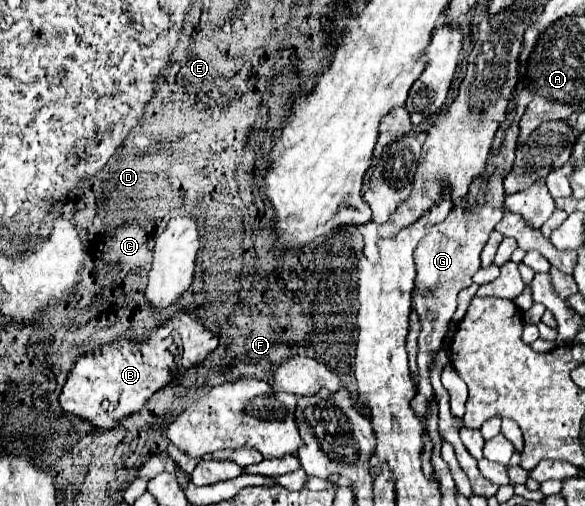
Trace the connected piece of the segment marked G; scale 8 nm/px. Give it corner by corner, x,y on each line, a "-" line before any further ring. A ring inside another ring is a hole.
522,90
518,96
518,110
516,110
518,116
506,130
506,140
502,142
500,152
496,156
488,158
486,174
482,178
482,180
486,180
486,184
478,184
478,180
474,180
470,194
466,196
466,202
460,208
454,208
444,222
434,226
430,230
430,234
420,240
418,250
414,252
414,262
416,262
418,274
416,274
416,284
412,290
412,306
420,314
422,332
418,336
418,372
416,372
418,388
416,388
416,396
410,402
410,408
414,410
414,414
418,416
418,420
422,424
426,424
426,410
430,408
430,404
436,398
434,388
430,384
430,370
434,364
434,356
440,350
442,340
452,322
452,316
456,310
456,296
460,290
464,290
472,284
472,276
480,270
480,252
482,252
484,244
488,242
490,232
504,216
502,202
504,202
506,194
504,194
502,180
512,170
514,150
516,150
516,140
518,140
518,118
522,118
528,104
530,104
530,92
-
466,208
476,210
476,212
464,212

